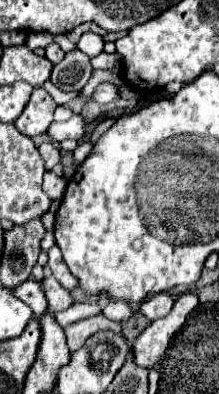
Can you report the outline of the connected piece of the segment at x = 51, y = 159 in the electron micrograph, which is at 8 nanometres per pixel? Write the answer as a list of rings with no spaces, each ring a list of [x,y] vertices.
[[[51,142],[41,144],[41,146],[39,146],[39,152],[41,152],[43,160],[45,160],[45,168],[47,168],[47,170],[51,170],[53,166],[57,166],[59,160],[61,160],[61,150],[59,150],[57,144],[51,144]]]

